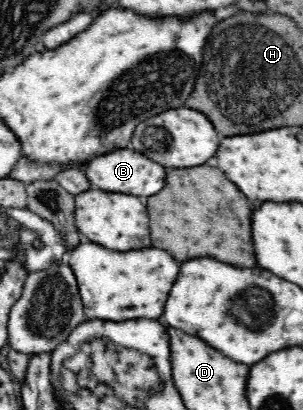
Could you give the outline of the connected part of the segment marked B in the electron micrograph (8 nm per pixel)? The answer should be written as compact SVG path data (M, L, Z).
M118 149L112 151L108 155L96 157L88 163L86 167L86 177L88 181L102 189L102 191L110 191L110 193L126 193L126 195L136 195L136 197L150 197L154 193L158 193L164 187L164 179L166 179L166 171L162 165L150 161L148 157L144 157L138 151L132 149Z

